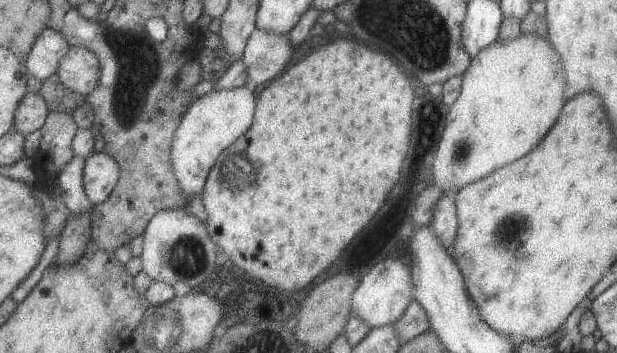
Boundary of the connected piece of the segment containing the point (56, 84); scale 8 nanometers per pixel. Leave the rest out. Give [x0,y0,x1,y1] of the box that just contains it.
[38,73,86,112]

